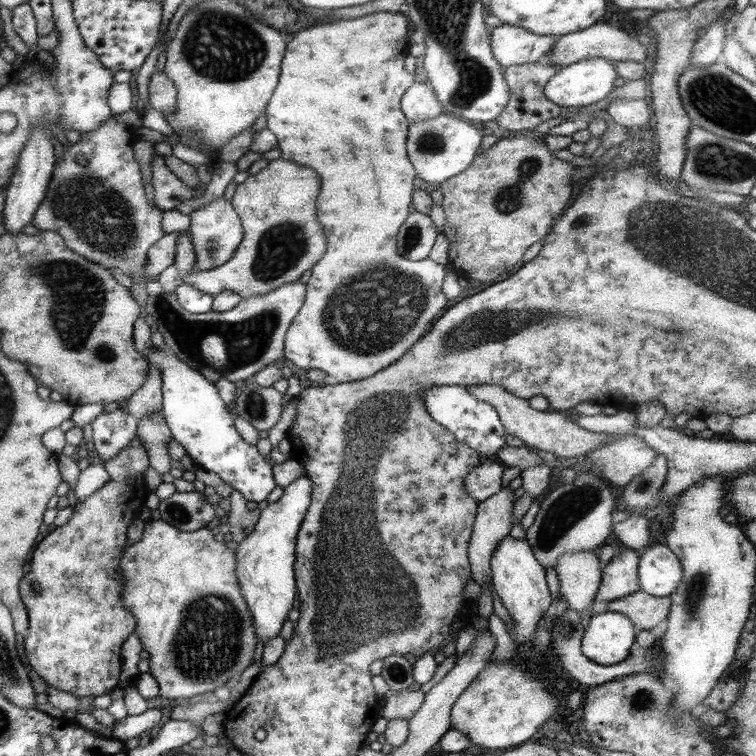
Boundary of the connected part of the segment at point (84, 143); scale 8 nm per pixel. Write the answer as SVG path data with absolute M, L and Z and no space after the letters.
M111 117L94 132L81 135L78 143L71 143L70 147L65 148L55 166L45 199L31 223L38 231L57 232L64 238L68 248L80 256L108 269L120 268L124 274L136 275L146 282L143 266L147 263L147 252L165 232L161 225L163 211L156 204L150 205L144 193L140 167L134 158L133 146L137 142L134 132L136 129L133 127Z

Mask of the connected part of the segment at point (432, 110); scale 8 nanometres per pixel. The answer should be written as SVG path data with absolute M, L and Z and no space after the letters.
M416 80L402 96L402 112L409 124L414 124L440 116L444 108L436 98L431 85L426 80L424 83Z

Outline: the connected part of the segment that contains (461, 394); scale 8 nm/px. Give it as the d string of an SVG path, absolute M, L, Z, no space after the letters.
M459 385L432 386L424 390L424 407L434 422L452 433L460 442L485 454L487 459L495 459L500 448L505 445L505 429L496 410L487 402L472 397L468 388Z

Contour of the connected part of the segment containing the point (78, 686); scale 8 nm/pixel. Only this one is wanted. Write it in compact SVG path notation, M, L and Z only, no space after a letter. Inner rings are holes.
M135 438L118 456L104 460L102 465L109 472L107 484L86 501L77 503L69 522L56 527L39 543L32 554L30 572L19 582L19 593L29 614L29 632L23 644L28 664L46 680L48 686L76 697L110 695L119 687L121 648L136 629L136 620L121 599L123 574L118 563L123 548L130 543L126 530L138 518L151 492L144 478L149 458L140 439ZM34 582L40 585L42 591L34 591Z

